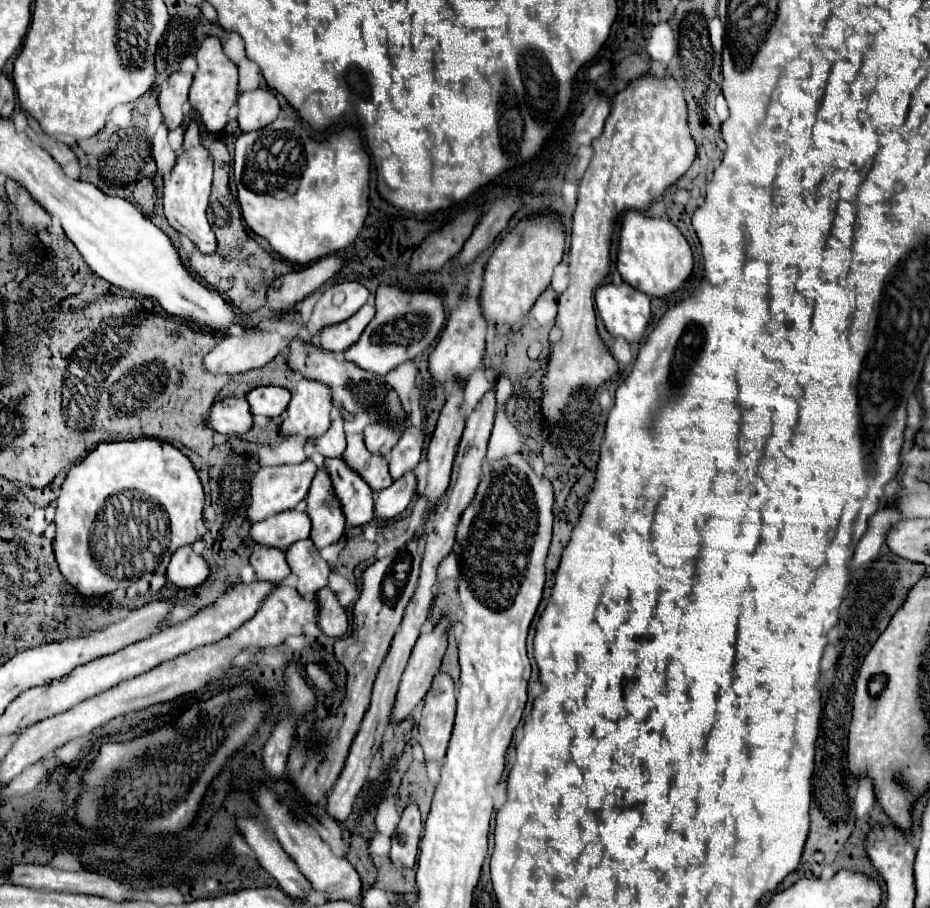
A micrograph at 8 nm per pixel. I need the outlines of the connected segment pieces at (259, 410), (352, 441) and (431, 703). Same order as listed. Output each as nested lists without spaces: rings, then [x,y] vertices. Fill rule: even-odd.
[[[256,387],[246,395],[252,413],[254,415],[266,415],[266,417],[278,417],[284,413],[288,401],[290,401],[290,391],[284,387]]]
[[[362,433],[348,435],[346,441],[348,441],[348,447],[346,447],[342,459],[346,461],[346,465],[350,469],[354,469],[370,485],[370,489],[374,493],[378,493],[384,487],[390,487],[394,483],[392,477],[390,477],[390,473],[388,473],[386,459],[384,457],[378,457],[378,455],[372,455],[364,447]]]
[[[438,673],[424,697],[424,709],[418,723],[420,747],[426,761],[438,763],[446,755],[456,715],[456,685],[446,673]]]

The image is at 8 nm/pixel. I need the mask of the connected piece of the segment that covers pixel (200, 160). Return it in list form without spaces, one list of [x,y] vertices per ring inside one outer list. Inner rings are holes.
[[[192,121],[186,129],[186,135],[184,135],[182,155],[178,157],[178,161],[170,173],[170,179],[164,185],[164,213],[166,213],[168,223],[180,235],[188,237],[206,255],[212,255],[218,249],[214,231],[210,229],[210,223],[206,219],[210,185],[212,185],[212,157],[210,157],[208,149],[204,149],[200,143],[198,123]]]

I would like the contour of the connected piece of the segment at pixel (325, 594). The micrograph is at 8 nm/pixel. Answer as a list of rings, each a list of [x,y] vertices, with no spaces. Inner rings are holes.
[[[324,587],[314,597],[318,599],[316,621],[320,631],[330,637],[342,637],[348,631],[348,615],[338,603],[336,595],[328,587]]]

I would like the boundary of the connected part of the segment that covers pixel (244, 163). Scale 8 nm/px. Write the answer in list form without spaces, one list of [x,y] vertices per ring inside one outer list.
[[[270,89],[240,93],[238,109],[238,125],[244,133],[236,141],[234,181],[246,225],[264,237],[282,259],[294,265],[310,265],[350,247],[364,227],[370,191],[370,159],[360,145],[356,129],[344,129],[342,133],[332,133],[326,141],[314,141],[308,133],[308,125],[302,125],[298,117],[278,117],[280,105]]]

